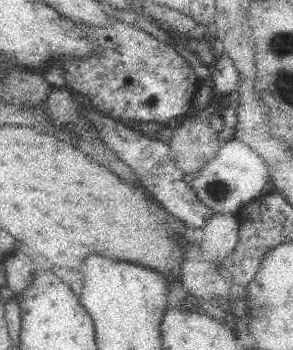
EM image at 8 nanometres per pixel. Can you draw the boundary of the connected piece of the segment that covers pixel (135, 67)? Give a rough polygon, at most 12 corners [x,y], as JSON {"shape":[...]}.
{"shape":[[114,17],[64,61],[68,89],[116,121],[169,126],[202,80],[174,48]]}

